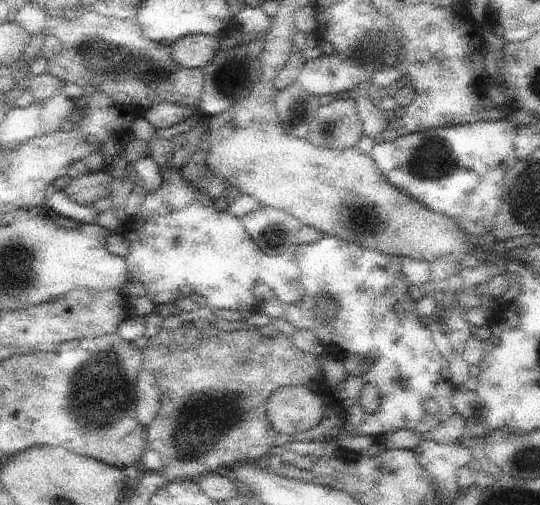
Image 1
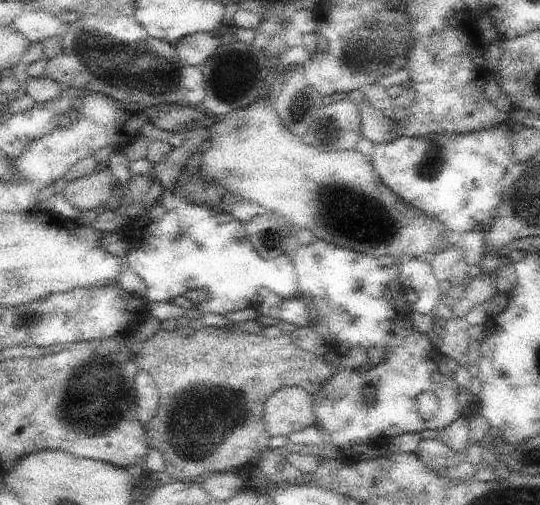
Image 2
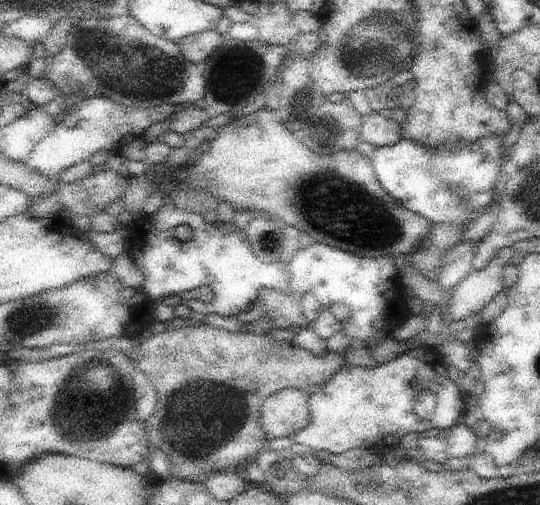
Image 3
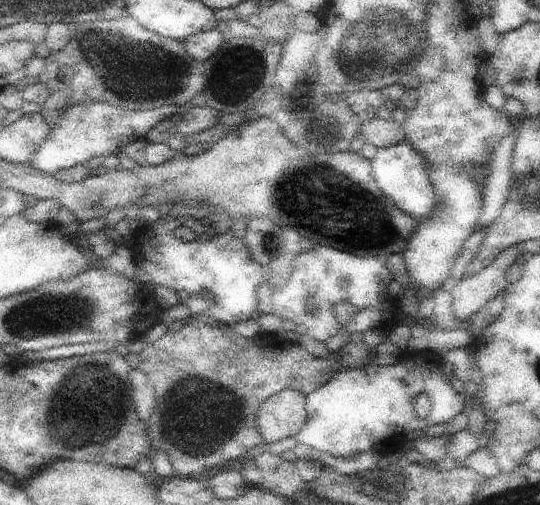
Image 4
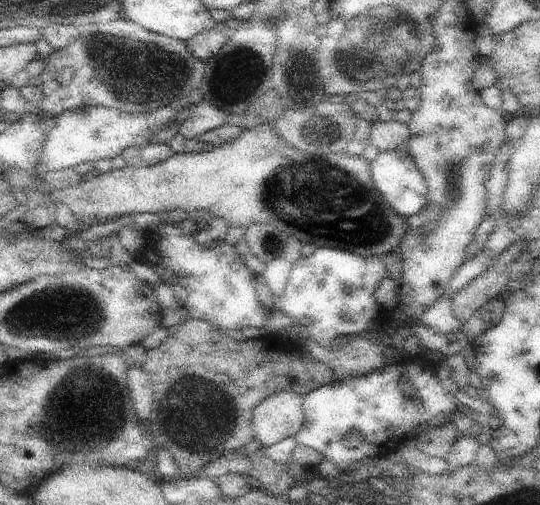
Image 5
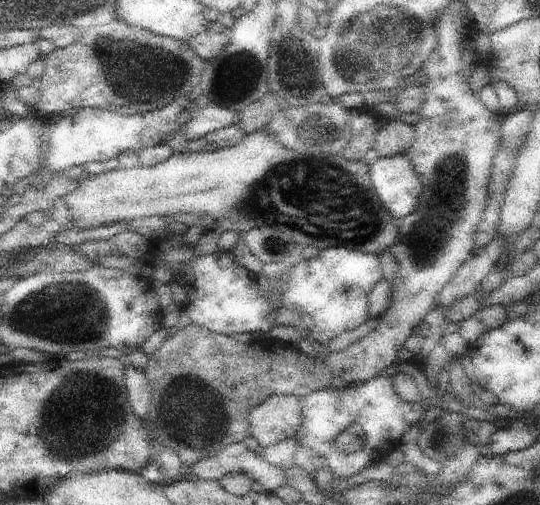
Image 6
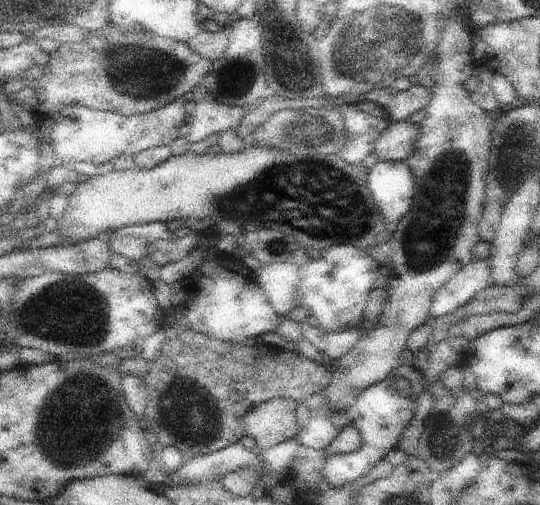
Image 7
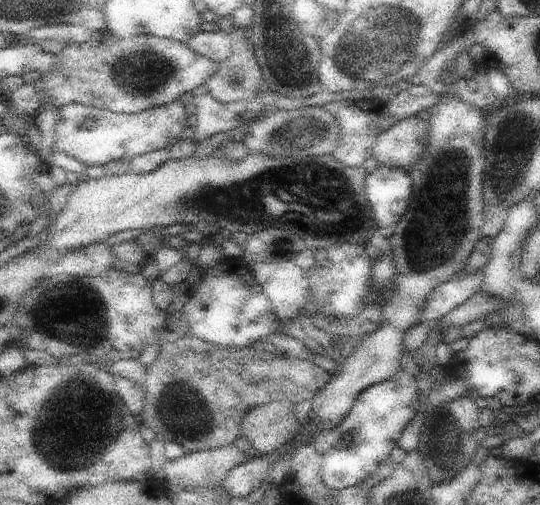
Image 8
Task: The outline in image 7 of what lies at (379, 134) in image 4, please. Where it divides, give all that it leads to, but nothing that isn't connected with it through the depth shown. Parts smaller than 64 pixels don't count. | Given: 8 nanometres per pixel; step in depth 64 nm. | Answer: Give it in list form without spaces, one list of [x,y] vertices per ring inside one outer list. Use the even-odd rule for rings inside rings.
[[[392,121],[380,134],[375,153],[380,161],[404,161],[414,154],[421,137],[420,124]]]

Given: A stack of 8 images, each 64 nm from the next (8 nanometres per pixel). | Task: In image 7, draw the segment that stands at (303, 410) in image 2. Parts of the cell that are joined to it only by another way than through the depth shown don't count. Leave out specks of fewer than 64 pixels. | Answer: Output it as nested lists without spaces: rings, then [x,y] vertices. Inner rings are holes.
[[[278,397],[250,409],[245,418],[246,439],[264,452],[296,437],[300,429],[296,419],[298,406],[294,399]]]

